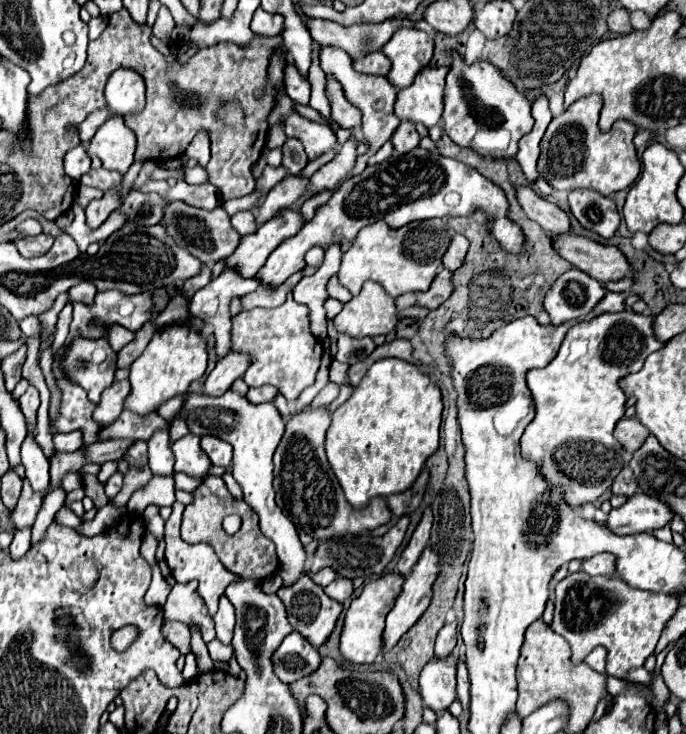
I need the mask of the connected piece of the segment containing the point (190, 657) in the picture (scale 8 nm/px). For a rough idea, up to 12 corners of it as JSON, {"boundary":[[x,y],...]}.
{"boundary":[[196,655],[185,656],[182,675],[186,681],[197,676]]}

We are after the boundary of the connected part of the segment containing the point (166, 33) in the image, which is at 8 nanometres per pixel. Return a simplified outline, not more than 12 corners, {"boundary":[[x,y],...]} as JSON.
{"boundary":[[162,5],[154,23],[158,39],[170,39],[176,23]]}

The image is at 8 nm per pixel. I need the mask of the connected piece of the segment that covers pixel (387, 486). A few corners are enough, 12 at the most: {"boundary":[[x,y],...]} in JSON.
{"boundary":[[376,361],[332,413],[354,509],[404,493],[438,447],[440,389]]}

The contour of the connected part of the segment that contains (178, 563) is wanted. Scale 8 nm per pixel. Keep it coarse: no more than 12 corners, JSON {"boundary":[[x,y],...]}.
{"boundary":[[185,506],[165,522],[165,561],[178,583],[196,579],[208,615],[224,589],[240,579],[208,543],[184,543]]}

